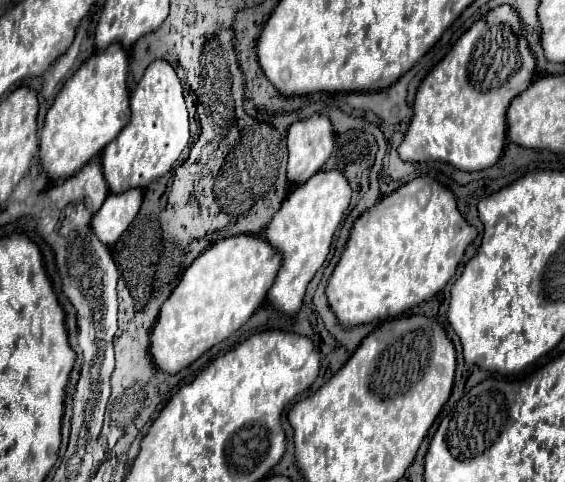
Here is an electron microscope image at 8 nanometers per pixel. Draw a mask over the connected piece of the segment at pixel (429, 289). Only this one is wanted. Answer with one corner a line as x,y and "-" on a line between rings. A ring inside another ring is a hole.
418,177
398,187
392,195
384,197
356,219
342,259
338,261
326,287
330,307
334,309
338,321
350,327
384,321
388,317
394,319
410,307
416,307
442,291
446,283
454,277
456,267
464,257
464,251
474,239
476,229
468,225
468,221
460,215
452,191
442,187
436,179

